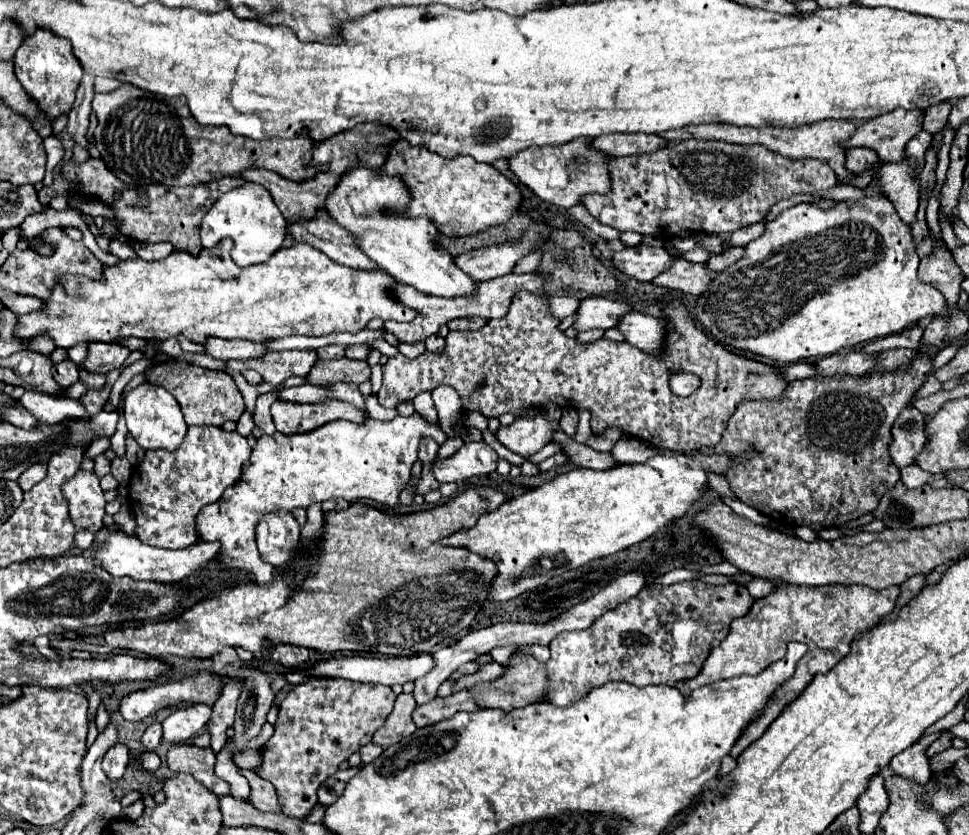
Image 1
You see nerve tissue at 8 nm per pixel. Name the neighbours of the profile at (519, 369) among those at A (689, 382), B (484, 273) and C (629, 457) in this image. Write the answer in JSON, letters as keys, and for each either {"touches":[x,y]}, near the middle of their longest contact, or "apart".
{"A":{"touches":[684,371]},"B":"apart","C":{"touches":[644,442]}}

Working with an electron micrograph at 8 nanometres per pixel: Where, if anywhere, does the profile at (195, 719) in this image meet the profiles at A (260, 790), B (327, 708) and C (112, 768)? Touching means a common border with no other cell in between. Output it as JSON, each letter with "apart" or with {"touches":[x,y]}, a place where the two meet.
{"A":"apart","B":"apart","C":"apart"}

